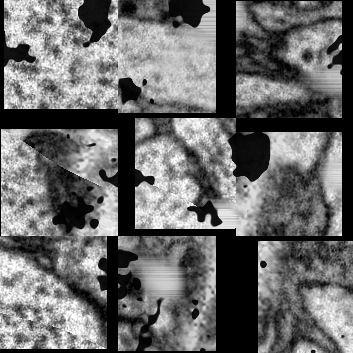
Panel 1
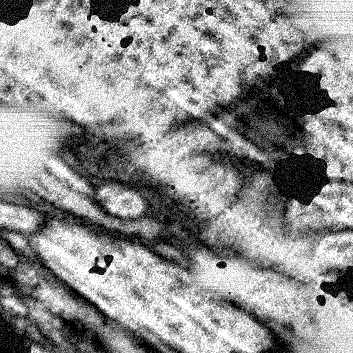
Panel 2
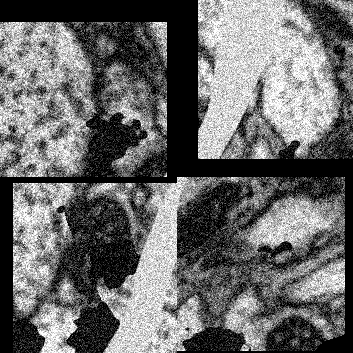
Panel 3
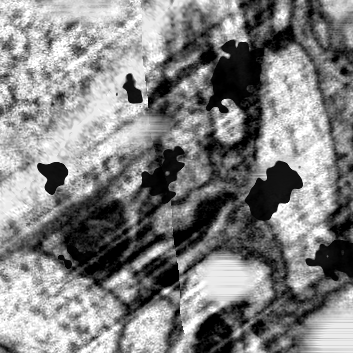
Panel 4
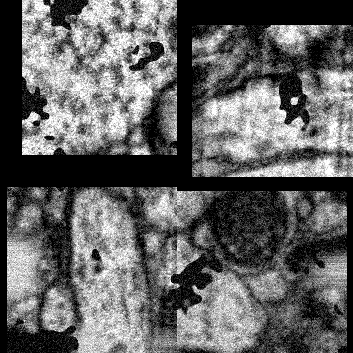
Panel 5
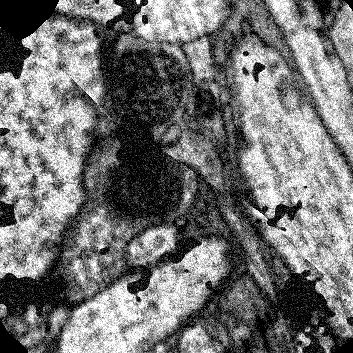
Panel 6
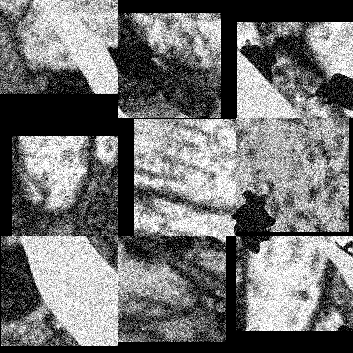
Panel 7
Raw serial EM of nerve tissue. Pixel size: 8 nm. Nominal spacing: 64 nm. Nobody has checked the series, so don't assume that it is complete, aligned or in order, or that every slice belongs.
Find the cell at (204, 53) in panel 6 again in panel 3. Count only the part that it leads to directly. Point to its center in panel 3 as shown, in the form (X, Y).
(172, 292)

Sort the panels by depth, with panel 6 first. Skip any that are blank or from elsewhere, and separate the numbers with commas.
6, 7, 5, 3, 1, 4, 2

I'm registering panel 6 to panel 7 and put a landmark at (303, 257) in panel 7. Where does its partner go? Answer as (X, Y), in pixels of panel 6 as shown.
(115, 313)

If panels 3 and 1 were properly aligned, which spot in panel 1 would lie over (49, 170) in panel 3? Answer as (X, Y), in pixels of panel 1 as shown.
(5, 151)

